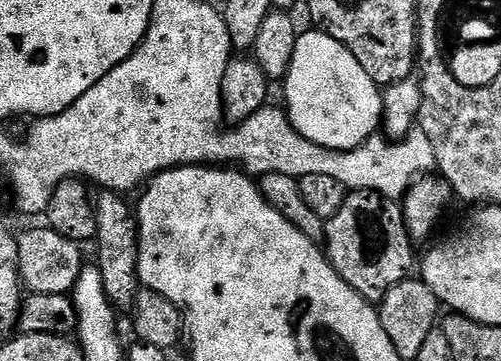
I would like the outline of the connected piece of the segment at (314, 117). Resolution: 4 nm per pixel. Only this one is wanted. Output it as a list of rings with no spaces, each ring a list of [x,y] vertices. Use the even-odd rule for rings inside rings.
[[[310,29],[310,34],[302,33],[295,44],[295,52],[291,56],[291,68],[283,79],[285,86],[284,109],[291,124],[307,140],[327,148],[328,150],[354,150],[368,138],[378,133],[383,122],[383,94],[376,82],[363,72],[363,64],[355,60],[355,56],[339,40],[320,29]]]

